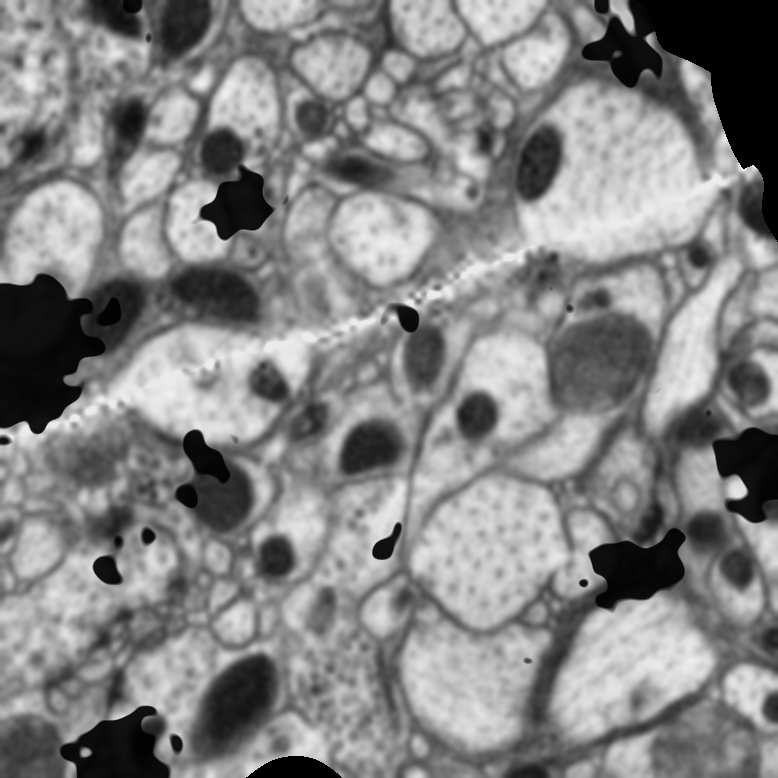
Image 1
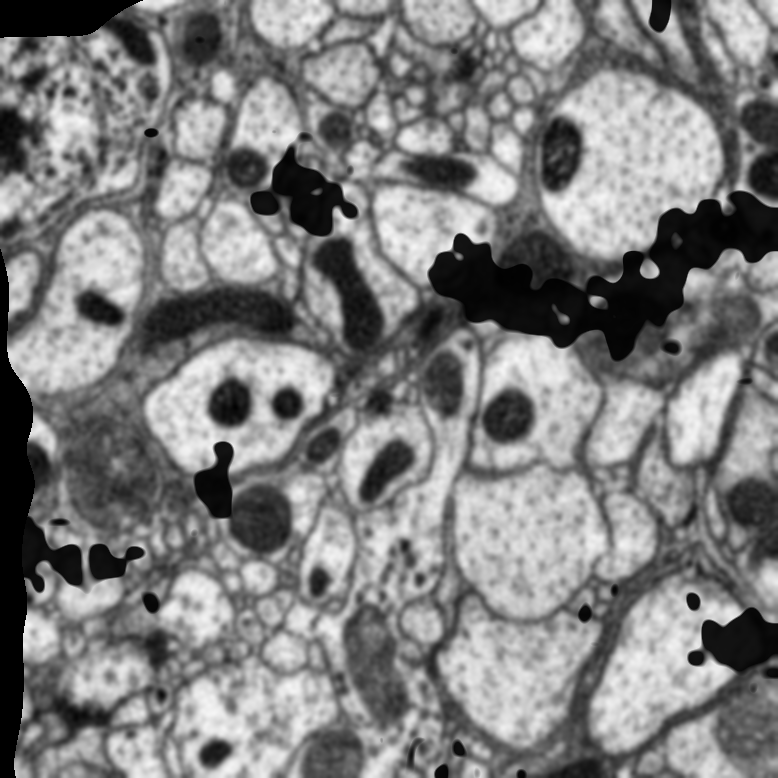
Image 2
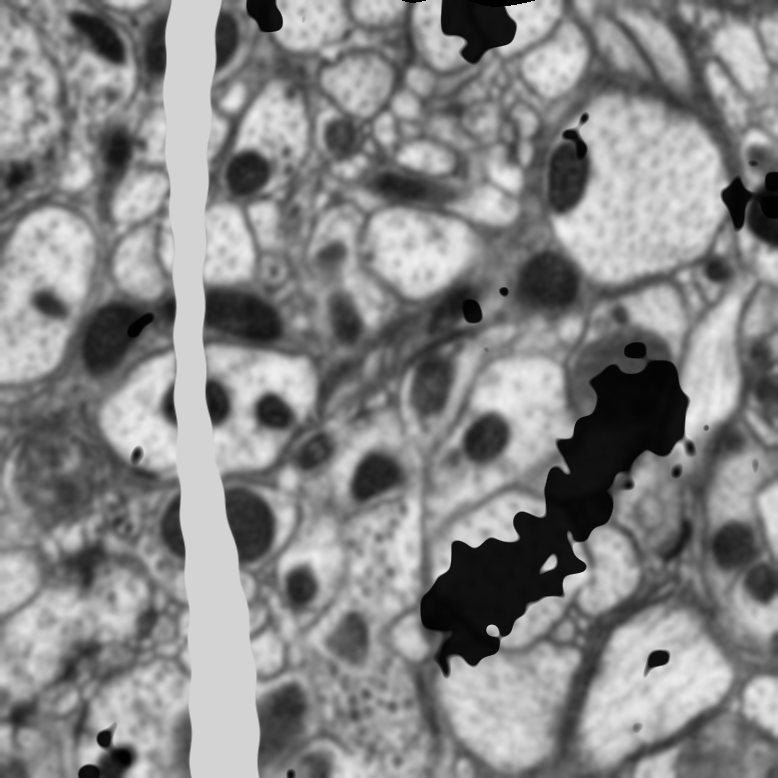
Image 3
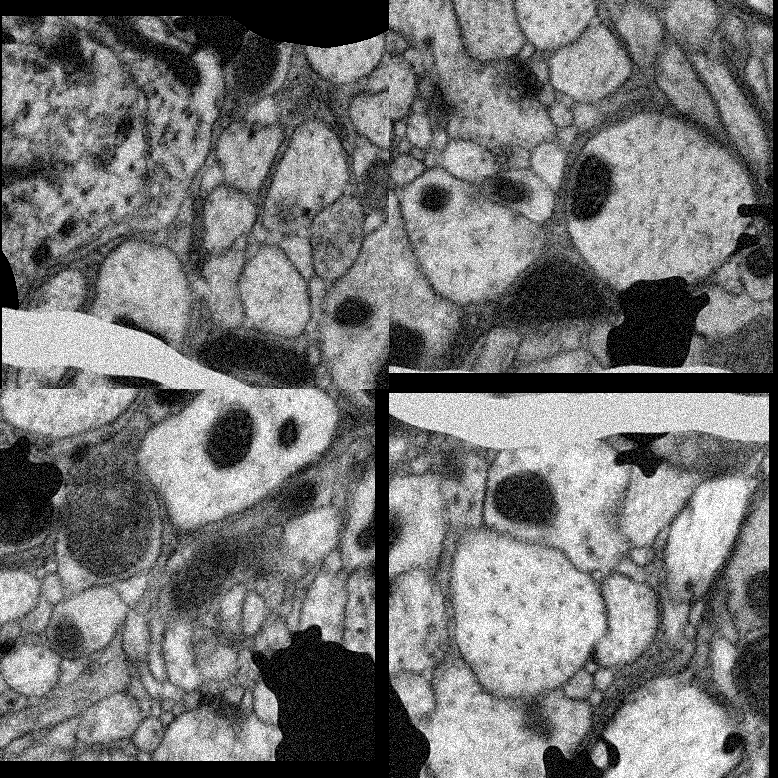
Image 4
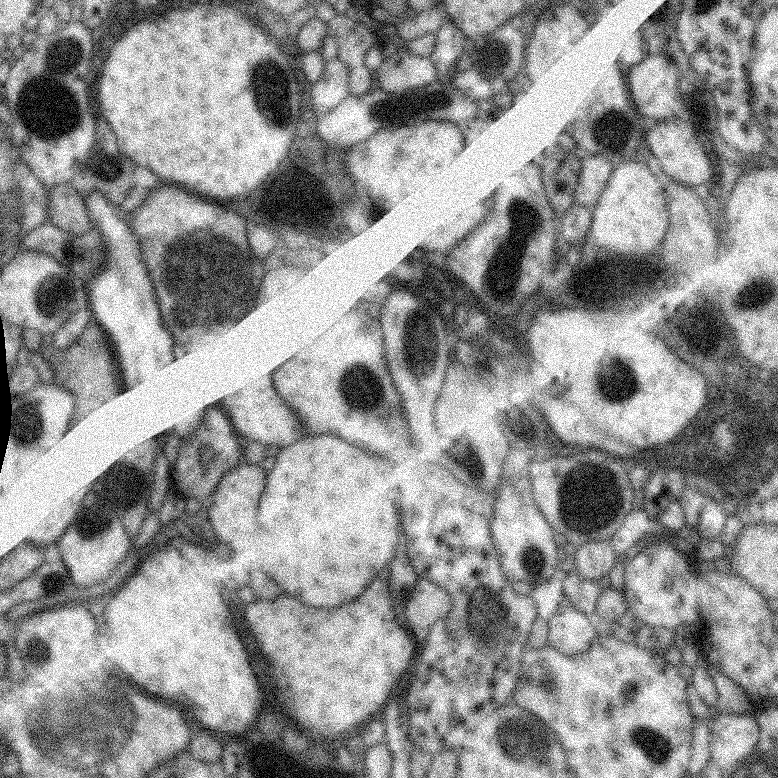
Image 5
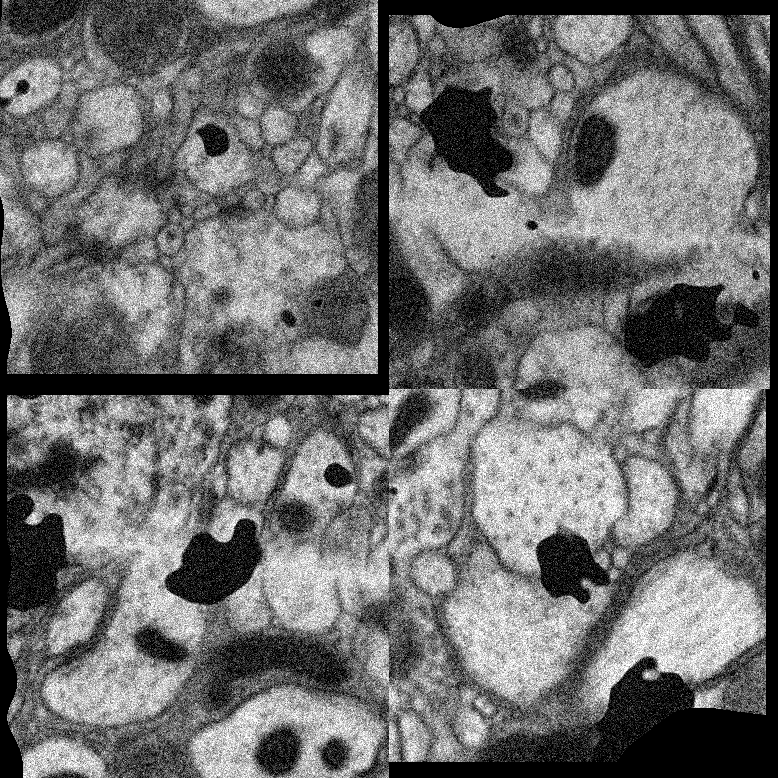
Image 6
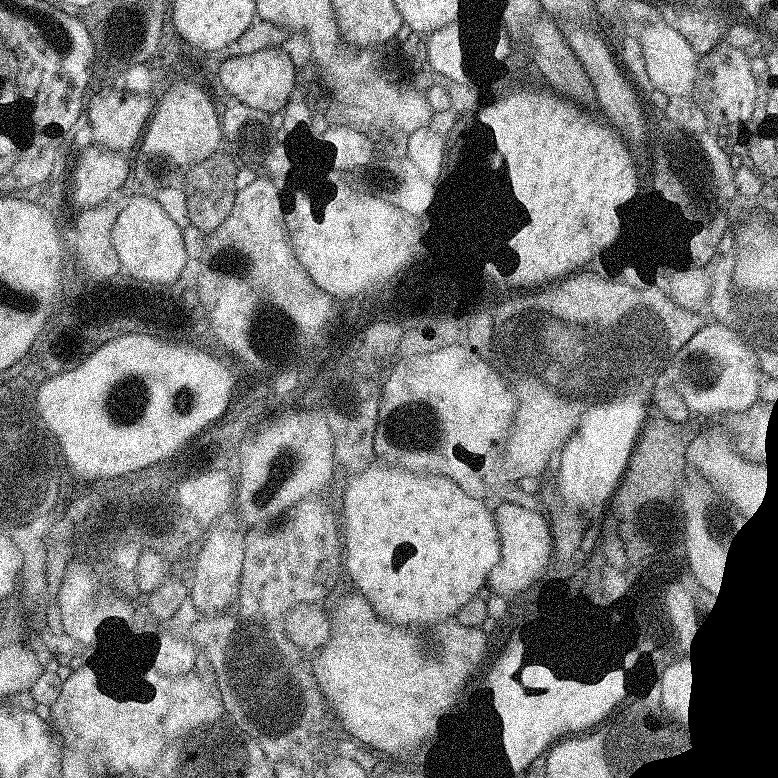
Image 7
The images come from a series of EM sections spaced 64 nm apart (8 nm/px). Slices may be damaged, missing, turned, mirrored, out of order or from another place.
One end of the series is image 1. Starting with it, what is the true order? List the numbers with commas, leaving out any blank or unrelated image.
1, 3, 5, 2, 6, 7, 4

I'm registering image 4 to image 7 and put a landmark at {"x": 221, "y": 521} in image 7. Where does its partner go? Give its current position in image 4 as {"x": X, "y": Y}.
{"x": 325, "y": 560}

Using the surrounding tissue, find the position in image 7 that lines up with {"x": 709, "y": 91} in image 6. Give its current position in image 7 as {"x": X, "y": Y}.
{"x": 587, "y": 108}

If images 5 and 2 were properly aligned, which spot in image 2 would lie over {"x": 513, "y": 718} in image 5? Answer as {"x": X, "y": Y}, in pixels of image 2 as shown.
{"x": 344, "y": 736}

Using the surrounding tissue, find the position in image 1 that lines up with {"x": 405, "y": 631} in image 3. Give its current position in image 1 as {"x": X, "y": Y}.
{"x": 373, "y": 607}

